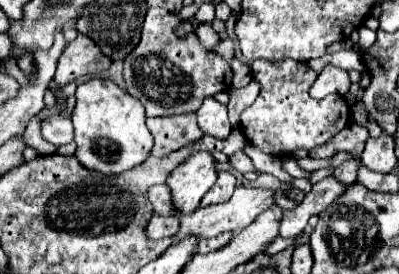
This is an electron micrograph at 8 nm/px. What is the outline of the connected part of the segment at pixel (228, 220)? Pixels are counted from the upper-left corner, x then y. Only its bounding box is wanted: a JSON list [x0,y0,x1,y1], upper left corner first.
[174,187,274,243]

